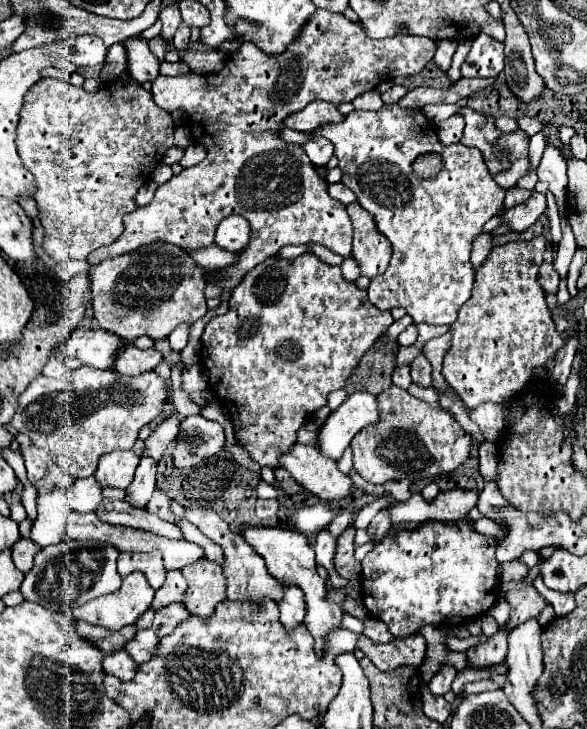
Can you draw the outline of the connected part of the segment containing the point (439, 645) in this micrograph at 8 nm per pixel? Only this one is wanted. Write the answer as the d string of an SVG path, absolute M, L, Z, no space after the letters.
M425 626L425 628L419 630L419 634L423 634L427 641L426 659L419 668L419 674L421 670L421 686L427 686L429 680L445 664L453 666L455 670L467 668L465 652L453 652L453 650L449 650L441 626Z

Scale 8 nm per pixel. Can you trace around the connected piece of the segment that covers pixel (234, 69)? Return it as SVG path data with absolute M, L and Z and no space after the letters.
M317 10L317 14L309 20L309 26L301 30L301 38L297 40L299 42L293 42L289 52L277 58L269 54L261 54L257 46L245 42L245 46L241 46L241 50L237 50L237 54L233 54L233 58L229 58L225 68L217 74L199 76L189 72L185 76L175 76L175 78L159 76L153 82L151 92L155 104L167 112L181 110L187 116L187 126L191 130L191 136L193 140L200 141L205 146L207 158L199 166L193 166L191 170L183 170L179 176L173 176L169 182L159 186L149 206L137 208L133 214L127 214L123 218L125 232L121 234L121 238L115 244L89 254L87 258L89 264L97 264L111 256L133 252L139 246L157 240L171 242L175 246L189 248L189 250L205 248L213 244L215 228L223 218L242 213L243 218L247 220L257 220L257 226L253 226L253 242L249 244L249 250L241 252L239 262L235 266L227 270L217 270L221 272L219 278L211 278L213 272L207 270L207 280L219 284L221 288L233 290L247 270L253 270L259 262L277 256L279 250L289 244L321 244L343 258L351 254L353 228L349 226L349 216L345 206L327 194L327 182L323 180L323 176L317 174L305 150L299 144L289 144L281 140L277 132L285 128L283 122L287 116L303 110L313 100L325 100L337 106L341 102L353 102L357 96L361 96L367 90L375 90L383 80L419 74L427 66L427 62L433 60L435 44L427 38L413 38L411 34L405 32L385 40L371 40L365 38L365 32L361 30L359 22L351 22L343 14L335 14L329 10Z

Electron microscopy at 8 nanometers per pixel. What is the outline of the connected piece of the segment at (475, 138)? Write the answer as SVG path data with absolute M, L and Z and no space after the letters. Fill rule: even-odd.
M383 104L383 108L377 112L353 110L345 118L345 122L325 126L325 130L317 130L317 136L331 140L337 150L339 168L345 170L341 182L355 192L361 208L365 208L373 216L377 230L393 246L393 258L391 258L389 270L373 278L367 290L371 304L377 306L379 310L393 310L401 306L415 320L415 324L425 322L425 324L449 326L457 320L457 312L469 300L469 294L473 288L475 274L469 262L471 242L473 238L481 234L483 224L491 220L503 208L501 204L505 200L505 190L489 174L489 170L493 174L499 174L511 168L509 158L507 158L509 154L501 154L501 150L495 148L497 140L505 136L505 132L501 132L491 122L487 122L487 116L481 116L479 112L467 106L461 108L459 112L465 116L465 122L467 122L463 138L461 138L465 146L461 142L443 146L435 134L433 124L425 118L421 110L401 108L399 104ZM423 154L437 154L441 158L441 168L437 172L425 172L425 175L415 172L413 163Z

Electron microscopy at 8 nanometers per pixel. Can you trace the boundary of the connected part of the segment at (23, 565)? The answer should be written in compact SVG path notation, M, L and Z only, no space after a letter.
M21 538L17 544L13 544L13 562L15 562L17 570L29 572L33 566L33 556L37 554L37 550L41 550L41 546L29 538Z

